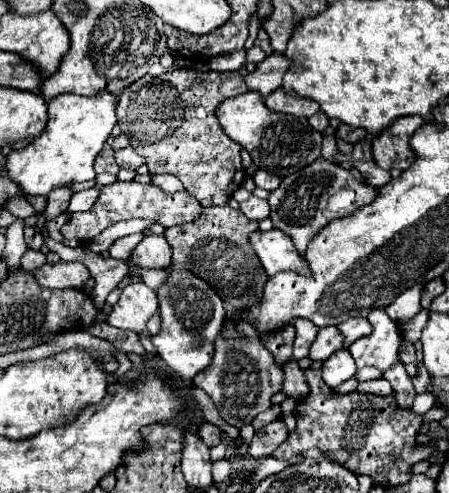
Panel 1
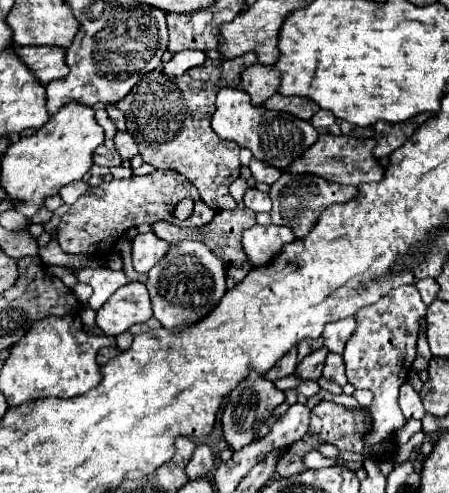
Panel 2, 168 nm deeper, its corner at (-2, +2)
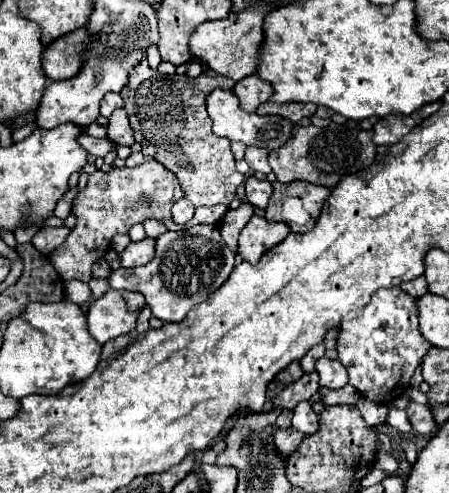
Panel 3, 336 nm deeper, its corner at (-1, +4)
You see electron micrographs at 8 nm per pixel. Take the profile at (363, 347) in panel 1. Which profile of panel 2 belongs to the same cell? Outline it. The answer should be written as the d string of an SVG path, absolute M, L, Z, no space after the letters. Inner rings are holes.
M402 285L392 289L386 297L382 297L378 303L362 307L360 313L354 315L356 329L352 337L346 341L346 349L342 353L346 363L346 375L348 383L352 383L356 389L368 389L374 393L374 401L368 407L372 415L372 427L364 435L364 451L350 453L340 451L336 459L324 457L320 451L312 451L304 463L310 469L322 469L322 467L336 467L350 461L364 461L368 459L374 445L380 445L384 439L394 435L406 425L406 417L402 415L398 407L398 389L408 379L408 371L416 359L416 337L420 329L420 321L426 315L426 303L420 299L420 293L414 285Z

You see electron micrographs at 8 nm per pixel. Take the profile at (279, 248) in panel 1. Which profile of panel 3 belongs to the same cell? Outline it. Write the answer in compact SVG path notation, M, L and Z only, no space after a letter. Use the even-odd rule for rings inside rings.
M253 215L251 221L243 227L239 235L239 255L255 265L265 251L281 243L289 233L289 227L285 223L267 221L265 217Z

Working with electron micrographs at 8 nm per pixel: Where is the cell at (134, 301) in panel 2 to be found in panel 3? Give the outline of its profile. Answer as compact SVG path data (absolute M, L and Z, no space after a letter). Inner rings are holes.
M107 291L95 299L87 311L89 333L103 345L123 333L135 329L139 311L145 307L145 299L133 291Z

